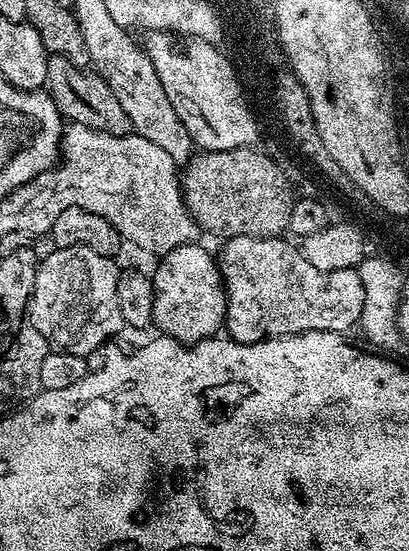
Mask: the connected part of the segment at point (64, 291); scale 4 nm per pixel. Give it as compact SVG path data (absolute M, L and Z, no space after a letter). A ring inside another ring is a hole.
M89 246L55 248L44 260L42 257L38 261L31 300L27 303L27 320L30 328L37 330L54 351L85 357L91 351L102 349L103 343L124 327L121 310L117 310L117 282L121 268L115 263L112 257L97 254L97 250L89 250Z

